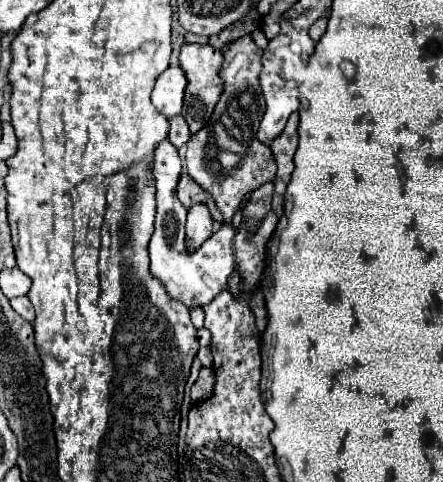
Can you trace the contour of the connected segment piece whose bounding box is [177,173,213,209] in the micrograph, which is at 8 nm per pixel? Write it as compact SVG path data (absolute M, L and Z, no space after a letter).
M181 173L181 177L179 177L177 197L185 207L191 207L191 203L207 203L209 209L213 209L213 201L209 203L207 191L203 191L203 187L197 185L187 173Z

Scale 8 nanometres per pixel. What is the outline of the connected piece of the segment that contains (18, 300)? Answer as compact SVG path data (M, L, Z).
M15 297L15 299L11 299L11 307L13 307L23 319L27 319L29 323L33 323L33 319L35 319L35 309L33 309L29 297Z

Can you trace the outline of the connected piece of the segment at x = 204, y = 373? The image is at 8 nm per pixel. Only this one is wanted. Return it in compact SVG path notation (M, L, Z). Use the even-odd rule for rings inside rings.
M203 367L199 377L197 377L197 381L193 383L191 399L197 403L197 401L203 401L203 399L211 397L213 395L213 385L215 385L215 371Z

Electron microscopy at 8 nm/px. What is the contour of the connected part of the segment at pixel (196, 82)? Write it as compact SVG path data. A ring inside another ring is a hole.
M183 43L181 53L179 53L179 65L185 71L187 77L187 89L185 89L185 103L183 103L183 117L189 123L191 133L199 131L207 119L213 113L215 103L219 101L221 89L223 89L223 81L219 77L219 67L221 67L223 55L221 51L213 49L211 45L197 45L197 43Z

